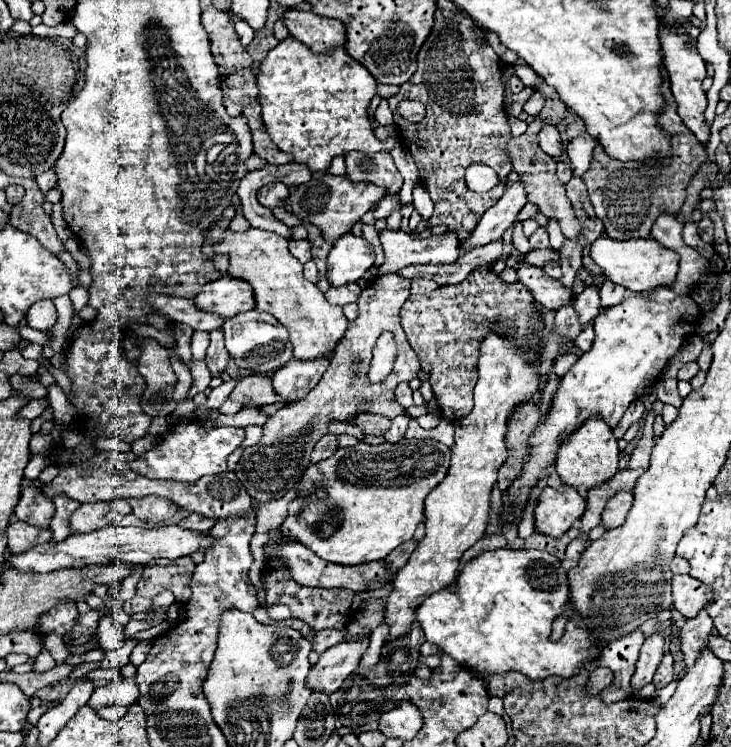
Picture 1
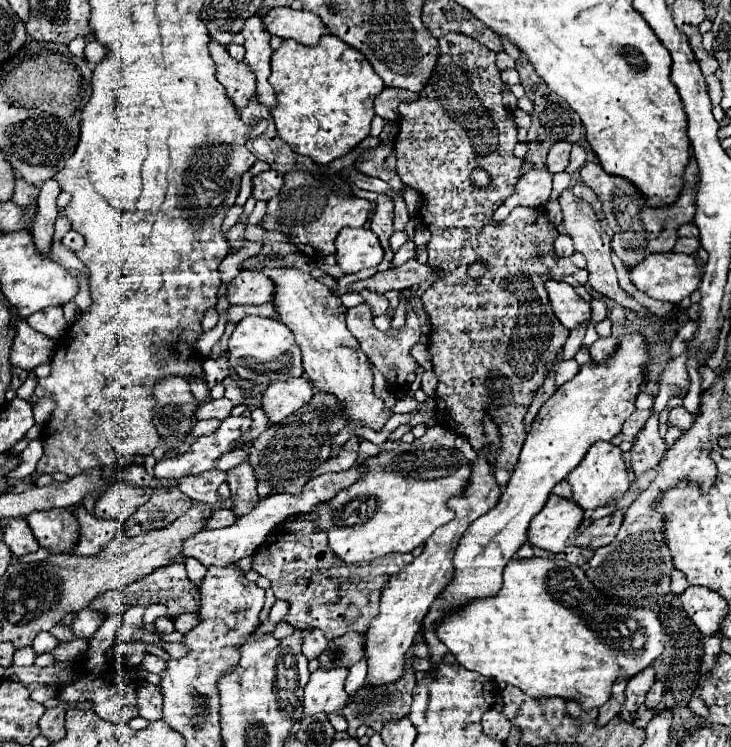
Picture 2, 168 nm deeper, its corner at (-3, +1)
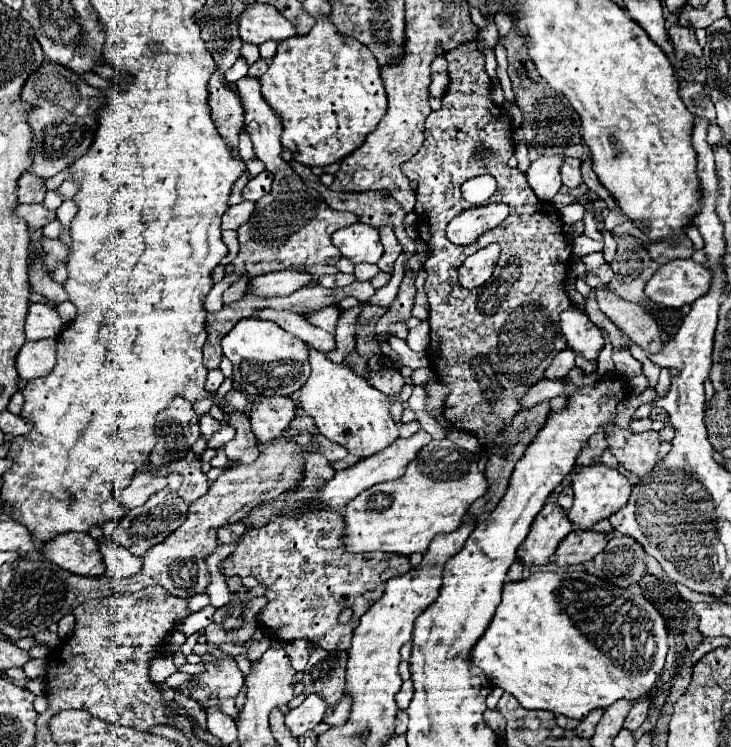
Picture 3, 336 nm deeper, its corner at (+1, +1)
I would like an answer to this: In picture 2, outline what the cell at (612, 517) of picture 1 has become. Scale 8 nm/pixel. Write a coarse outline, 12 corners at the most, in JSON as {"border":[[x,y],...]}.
{"border":[[624,512],[594,520],[574,544],[592,550],[610,544]]}

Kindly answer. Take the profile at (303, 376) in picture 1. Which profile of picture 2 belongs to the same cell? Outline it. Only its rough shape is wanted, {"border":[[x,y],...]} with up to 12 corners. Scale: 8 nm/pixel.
{"border":[[308,378],[274,382],[262,396],[272,424],[314,396]]}

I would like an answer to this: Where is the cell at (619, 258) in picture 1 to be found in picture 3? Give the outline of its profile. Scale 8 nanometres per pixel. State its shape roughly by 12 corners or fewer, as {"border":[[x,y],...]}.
{"border":[[694,260],[656,270],[646,296],[682,308],[708,294],[712,272]]}

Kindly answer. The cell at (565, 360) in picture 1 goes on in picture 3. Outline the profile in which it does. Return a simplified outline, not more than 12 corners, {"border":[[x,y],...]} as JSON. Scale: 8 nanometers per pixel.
{"border":[[540,380],[520,398],[526,410],[560,396],[564,380]]}

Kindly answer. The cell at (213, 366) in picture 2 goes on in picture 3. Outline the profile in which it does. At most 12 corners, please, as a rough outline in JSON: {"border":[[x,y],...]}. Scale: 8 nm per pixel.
{"border":[[220,368],[210,370],[206,392],[214,394],[224,382]]}

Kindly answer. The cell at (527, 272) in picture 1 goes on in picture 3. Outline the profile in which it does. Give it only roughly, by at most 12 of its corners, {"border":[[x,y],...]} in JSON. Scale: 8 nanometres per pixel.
{"border":[[580,310],[562,312],[560,328],[574,354],[598,360],[604,336]]}

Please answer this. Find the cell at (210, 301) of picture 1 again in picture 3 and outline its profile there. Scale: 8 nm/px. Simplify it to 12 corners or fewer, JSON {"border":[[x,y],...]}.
{"border":[[298,268],[256,276],[248,292],[286,296],[302,286],[316,286],[318,276]]}

